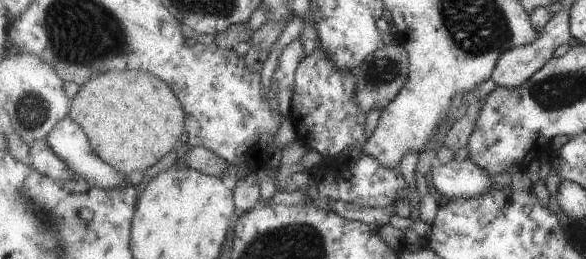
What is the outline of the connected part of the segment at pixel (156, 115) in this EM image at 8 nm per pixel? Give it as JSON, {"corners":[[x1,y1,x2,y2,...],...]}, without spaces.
{"corners":[[109,71,99,77,94,77,82,86,79,97,73,100,70,113,71,119,88,133,92,149,108,163,117,167,121,173,127,175,155,167,165,155,175,150,179,141,184,141,188,112,184,101,175,95,171,85,147,71]]}

